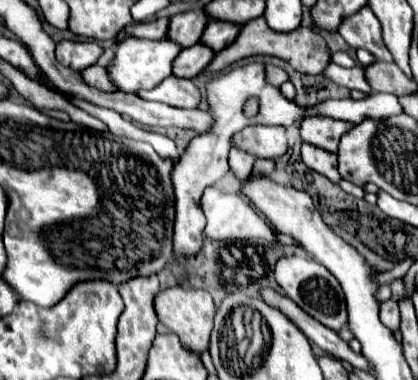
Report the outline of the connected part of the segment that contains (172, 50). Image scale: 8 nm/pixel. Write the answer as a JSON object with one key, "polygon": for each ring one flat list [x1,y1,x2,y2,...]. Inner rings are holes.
{"polygon":[[124,39,118,43,116,55,112,63,106,67,108,77,112,83,124,91,124,93,138,93,140,89,152,89,156,87,162,79,172,75,172,61,180,53,180,47,176,43,168,43,166,39,162,41,146,41,146,39]]}

